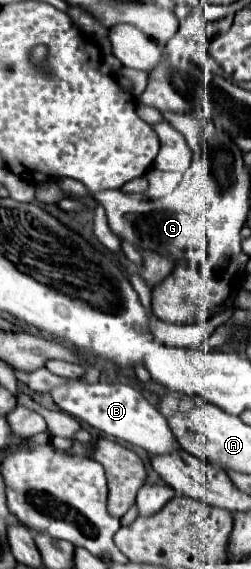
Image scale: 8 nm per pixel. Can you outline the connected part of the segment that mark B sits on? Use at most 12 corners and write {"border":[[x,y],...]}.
{"border":[[69,382],[63,412],[149,454],[179,450],[165,416],[127,384]]}

